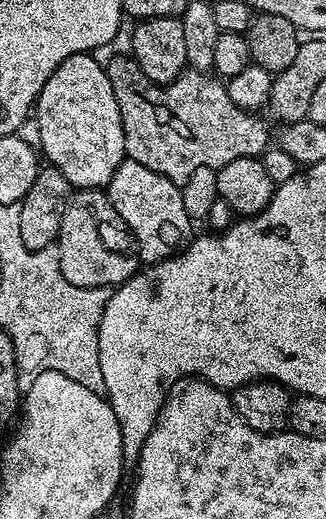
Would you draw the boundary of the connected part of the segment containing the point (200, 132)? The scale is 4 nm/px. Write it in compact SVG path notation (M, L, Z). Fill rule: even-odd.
M116 55L112 60L107 60L106 70L110 85L114 85L118 113L122 113L124 154L127 158L138 161L138 165L146 165L146 169L154 169L154 173L162 173L162 177L171 183L182 185L186 177L194 173L194 169L219 169L230 165L230 161L238 161L238 157L259 157L264 154L270 143L267 129L260 127L253 112L243 111L230 101L227 86L219 78L203 71L188 69L173 83L151 83L146 73L138 69L135 59L124 55Z

